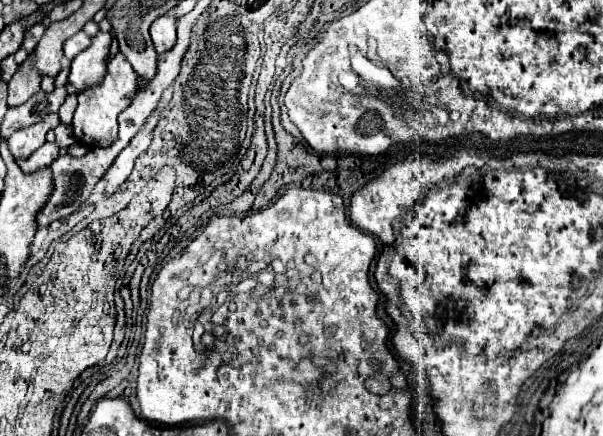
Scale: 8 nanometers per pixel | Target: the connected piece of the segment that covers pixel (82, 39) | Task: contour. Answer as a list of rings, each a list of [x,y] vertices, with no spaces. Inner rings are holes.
[[[76,32],[72,38],[68,38],[64,42],[64,56],[72,60],[78,52],[82,52],[88,46],[90,46],[90,38],[84,32]]]

